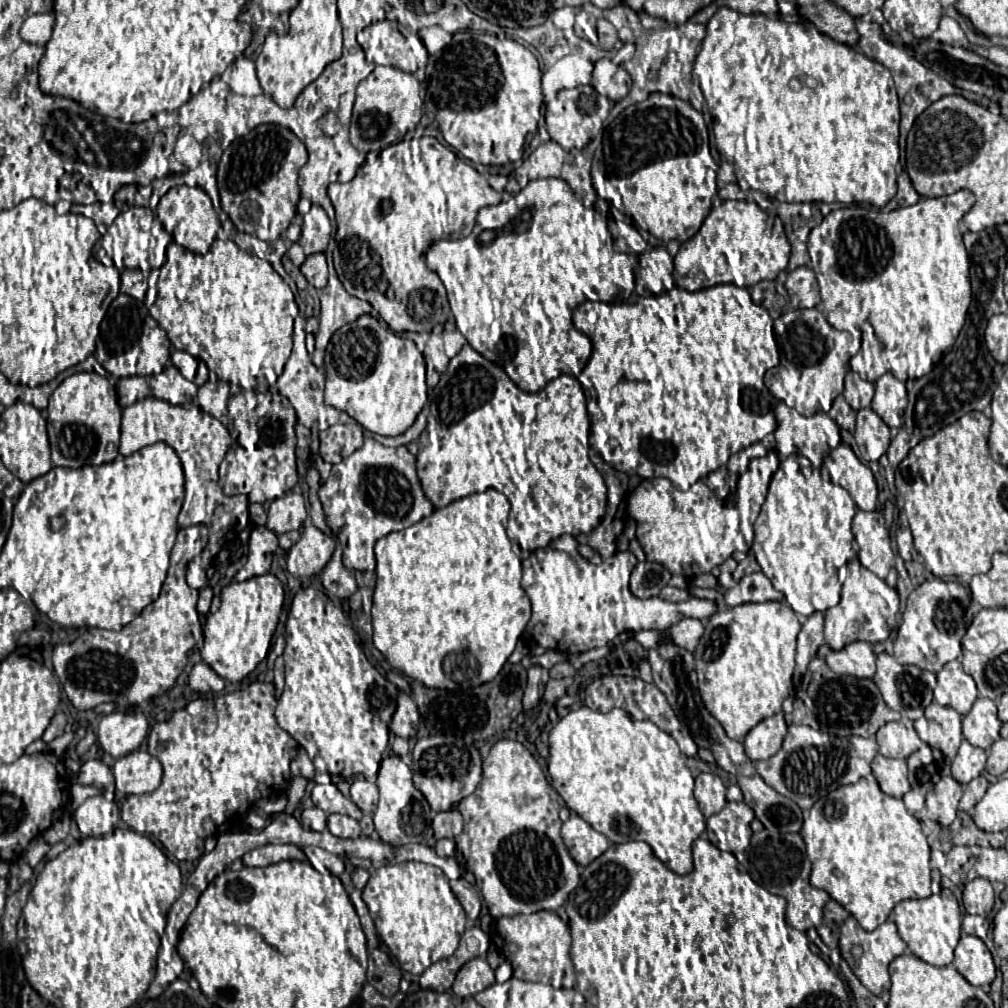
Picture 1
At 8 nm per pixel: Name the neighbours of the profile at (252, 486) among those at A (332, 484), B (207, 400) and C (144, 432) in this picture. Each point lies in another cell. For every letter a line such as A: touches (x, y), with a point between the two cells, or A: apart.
A: apart
B: touches (226, 407)
C: touches (222, 461)

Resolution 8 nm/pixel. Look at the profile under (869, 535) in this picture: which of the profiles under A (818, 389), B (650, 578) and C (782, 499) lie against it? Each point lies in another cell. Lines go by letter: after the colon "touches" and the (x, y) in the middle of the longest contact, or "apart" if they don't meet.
A: apart
B: apart
C: touches (851, 528)

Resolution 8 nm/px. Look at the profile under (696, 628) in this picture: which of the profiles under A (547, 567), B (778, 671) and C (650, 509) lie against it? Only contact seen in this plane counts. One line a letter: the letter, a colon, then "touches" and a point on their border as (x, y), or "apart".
A: touches (683, 618)
B: touches (700, 637)
C: apart

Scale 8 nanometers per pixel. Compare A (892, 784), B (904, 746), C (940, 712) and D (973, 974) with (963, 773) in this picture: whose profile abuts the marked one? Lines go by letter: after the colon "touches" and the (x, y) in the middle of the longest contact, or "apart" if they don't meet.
A: apart
B: apart
C: touches (959, 748)
D: apart

